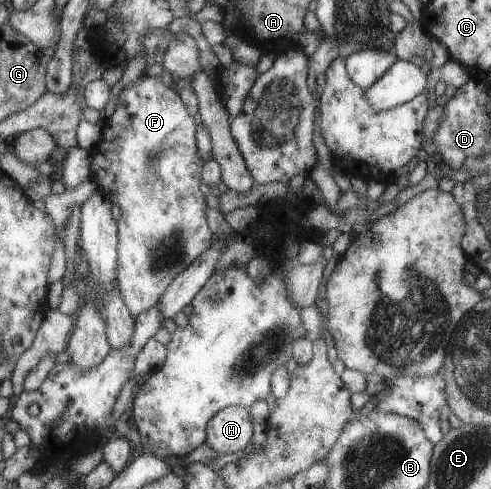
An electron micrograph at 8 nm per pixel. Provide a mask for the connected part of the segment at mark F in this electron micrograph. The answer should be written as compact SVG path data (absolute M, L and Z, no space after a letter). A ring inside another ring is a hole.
M142 75L138 78L138 81L128 85L121 91L121 94L117 99L117 108L115 112L106 122L103 124L102 139L94 149L92 153L92 169L90 169L91 180L96 181L102 190L107 190L111 196L114 204L117 204L121 209L121 220L119 223L119 237L120 245L118 245L118 251L120 251L120 267L118 267L118 281L120 281L120 291L126 307L130 309L130 315L134 321L138 321L138 317L142 313L148 313L150 309L154 309L160 302L160 299L164 296L164 293L170 288L172 281L176 280L176 277L180 276L191 267L206 251L212 249L214 245L215 234L212 233L211 226L208 223L207 217L207 205L206 197L202 193L203 170L208 159L200 155L198 151L198 139L197 139L198 125L194 121L190 111L187 109L186 103L183 98L177 93L174 87L168 87L160 77L149 77Z

